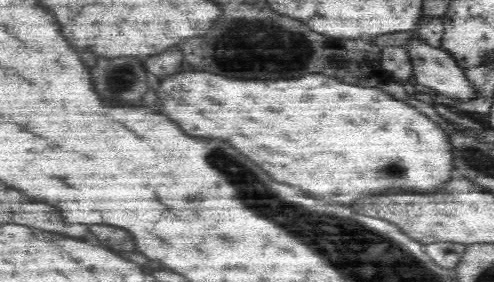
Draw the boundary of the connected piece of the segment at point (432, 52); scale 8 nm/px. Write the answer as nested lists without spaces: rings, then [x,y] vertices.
[[[417,34],[408,37],[405,43],[401,44],[401,49],[404,50],[410,61],[412,82],[419,89],[444,94],[448,97],[458,97],[464,99],[464,101],[474,98],[476,92],[474,86],[467,80],[463,69],[444,49],[430,45],[428,41],[417,36]]]

